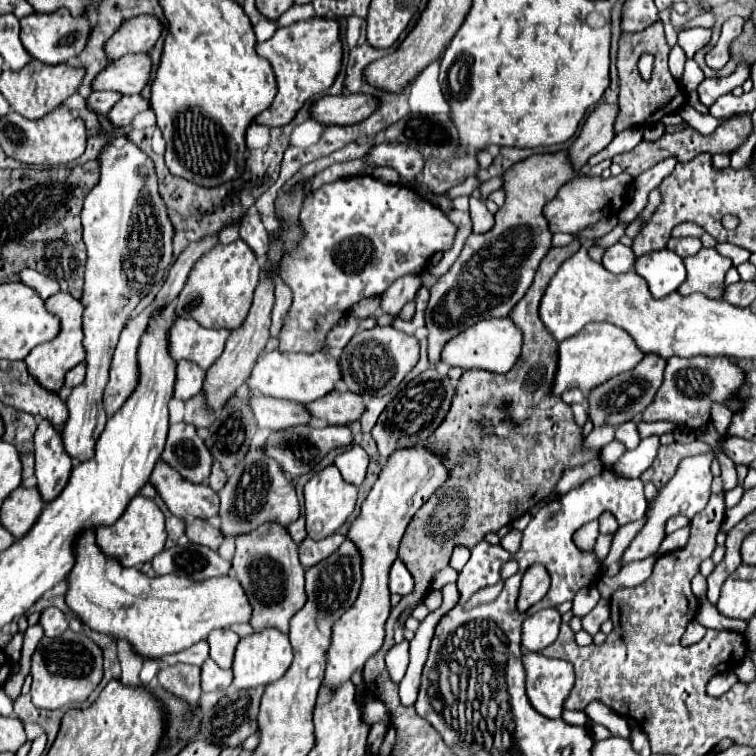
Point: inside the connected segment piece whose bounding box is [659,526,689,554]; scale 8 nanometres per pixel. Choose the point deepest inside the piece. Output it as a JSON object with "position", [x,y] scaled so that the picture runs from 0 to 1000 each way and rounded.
{"position":[898,712]}

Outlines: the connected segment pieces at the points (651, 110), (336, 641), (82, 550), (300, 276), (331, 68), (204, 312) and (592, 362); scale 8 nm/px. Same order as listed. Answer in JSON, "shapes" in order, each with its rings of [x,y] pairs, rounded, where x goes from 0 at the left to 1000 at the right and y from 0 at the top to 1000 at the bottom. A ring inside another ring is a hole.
{"shapes":[[[[869,29],[864,37],[856,37],[856,42],[843,45],[824,45],[819,56],[819,74],[816,74],[816,93],[819,93],[819,153],[813,156],[811,172],[819,177],[829,167],[856,167],[869,161],[885,148],[896,148],[906,138],[906,122],[901,111],[888,101],[882,90],[882,74],[885,74],[885,58],[877,45],[877,32]],[[851,69],[861,69],[866,74],[866,90],[861,98],[861,106],[853,108],[843,93],[843,79]]],[[[560,587],[522,598],[522,603],[517,603],[517,608],[512,608],[512,614],[507,616],[496,643],[478,667],[475,683],[464,690],[459,704],[459,712],[472,722],[480,741],[480,772],[470,799],[451,815],[451,820],[446,820],[440,831],[440,849],[433,862],[433,889],[427,902],[430,907],[446,910],[448,905],[464,899],[467,889],[478,886],[485,870],[504,857],[509,841],[507,825],[515,817],[517,807],[512,778],[515,751],[525,738],[525,725],[541,688],[589,635],[591,622],[586,619],[586,611]]],[[[115,704],[110,720],[102,725],[104,746],[89,762],[89,799],[91,804],[126,836],[168,847],[187,868],[213,870],[253,857],[274,847],[284,831],[303,831],[306,825],[329,823],[332,802],[308,762],[253,770],[231,759],[197,765],[181,751],[163,751],[155,741],[142,741],[126,720],[126,706]]],[[[493,233],[451,235],[409,254],[396,280],[401,304],[393,325],[372,344],[372,370],[388,384],[388,402],[369,442],[372,466],[430,463],[433,442],[478,394],[507,389],[536,362],[557,362],[575,333],[599,325],[604,299],[549,249],[507,243]]],[[[414,21],[409,26],[398,26],[385,34],[372,34],[356,53],[340,58],[340,71],[356,79],[369,119],[361,138],[351,148],[345,148],[337,156],[337,161],[351,164],[356,169],[377,167],[393,153],[393,148],[414,124],[435,119],[438,111],[443,108],[454,79],[451,34],[446,26],[425,21]]],[[[321,317],[306,323],[287,323],[279,333],[269,336],[253,357],[247,376],[231,399],[231,415],[261,423],[271,434],[316,434],[335,399],[335,386],[343,376],[345,357],[340,339],[327,328]]],[[[803,426],[776,429],[771,439],[763,439],[761,444],[755,444],[755,450],[745,450],[739,455],[739,489],[734,497],[731,519],[737,524],[742,524],[742,519],[753,513],[766,513],[779,519],[782,513],[803,505],[808,497],[840,487],[851,476],[851,471],[853,468],[843,460],[843,455],[827,437]]]]}

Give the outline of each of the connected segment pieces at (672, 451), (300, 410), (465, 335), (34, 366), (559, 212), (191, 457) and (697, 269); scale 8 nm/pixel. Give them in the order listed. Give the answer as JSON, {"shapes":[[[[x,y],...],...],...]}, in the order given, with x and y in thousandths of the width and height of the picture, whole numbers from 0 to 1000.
{"shapes":[[[[919,579],[911,587],[885,587],[885,590],[874,590],[872,601],[864,611],[864,616],[858,622],[853,622],[848,627],[851,638],[864,638],[869,646],[877,646],[877,640],[882,640],[882,635],[888,635],[888,630],[893,627],[898,611],[909,603],[922,603],[922,601],[935,601],[943,598],[943,593],[938,587],[933,587],[930,582]]],[[[332,524],[329,537],[335,542],[343,566],[374,569],[393,561],[409,561],[411,550],[398,534],[385,534],[382,529],[364,529],[356,524]]],[[[673,418],[644,421],[618,434],[607,444],[602,444],[602,450],[597,450],[597,455],[586,460],[586,479],[594,484],[607,484],[607,487],[636,487],[655,495],[668,495],[687,476],[689,458],[692,458],[692,442]]],[[[75,386],[73,392],[67,392],[65,397],[60,397],[60,407],[78,418],[81,423],[81,439],[75,442],[73,450],[67,452],[60,452],[54,458],[49,458],[46,463],[41,463],[36,471],[33,471],[33,481],[36,481],[36,492],[49,503],[52,511],[57,511],[60,516],[65,519],[75,519],[83,513],[83,505],[86,505],[86,495],[99,484],[104,481],[107,476],[112,476],[112,463],[110,463],[110,437],[107,437],[107,413],[110,413],[110,402],[104,402],[104,397],[94,394],[91,386]]],[[[821,228],[819,233],[806,233],[806,235],[795,235],[795,233],[774,233],[766,230],[758,238],[747,241],[737,259],[721,272],[718,283],[726,294],[726,304],[729,307],[763,307],[771,304],[782,296],[787,296],[795,286],[803,283],[816,283],[824,272],[824,262],[829,257],[829,246],[835,243],[835,233],[829,233],[827,228]]],[[[237,558],[224,566],[221,587],[213,603],[226,619],[231,619],[245,635],[266,640],[279,627],[279,601],[271,585],[261,577],[258,563]]],[[[927,328],[922,336],[906,344],[909,368],[896,381],[898,389],[909,392],[914,386],[927,386],[935,394],[951,397],[959,384],[959,362],[970,352],[967,344],[956,341],[946,328]]]]}

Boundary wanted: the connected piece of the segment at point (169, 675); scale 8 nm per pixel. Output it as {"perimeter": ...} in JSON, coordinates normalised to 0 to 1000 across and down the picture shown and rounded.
{"perimeter":[[[231,878],[208,892],[208,899],[224,915],[231,915],[239,926],[263,926],[266,905],[263,905],[263,881],[253,878]]]}

